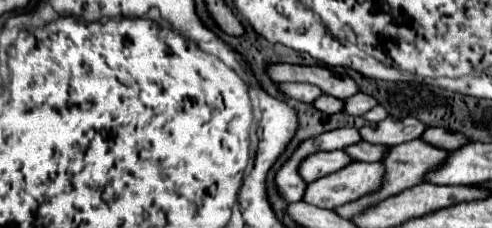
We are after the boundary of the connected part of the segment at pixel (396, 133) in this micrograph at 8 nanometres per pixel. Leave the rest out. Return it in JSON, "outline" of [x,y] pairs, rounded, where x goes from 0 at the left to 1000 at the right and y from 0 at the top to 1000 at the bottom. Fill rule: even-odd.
{"outline":[[[789,513],[785,531],[772,531],[768,548],[744,548],[732,566],[736,610],[768,636],[813,636],[829,627],[841,610],[854,610],[854,583],[862,583],[866,548],[841,513],[825,522],[797,522]]]}

